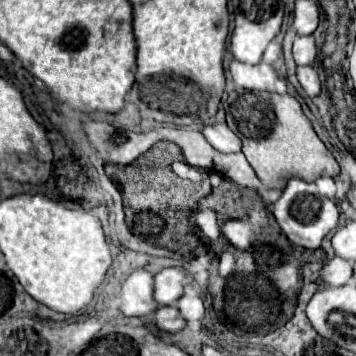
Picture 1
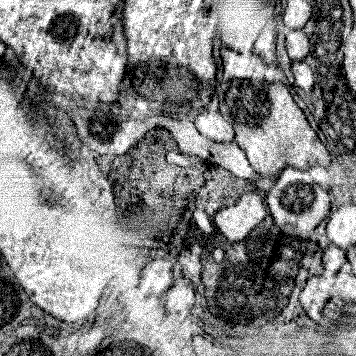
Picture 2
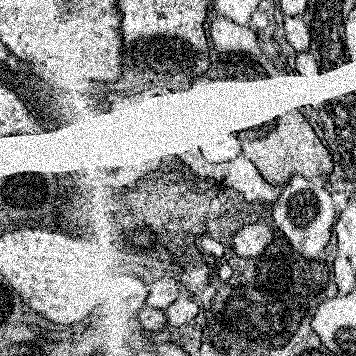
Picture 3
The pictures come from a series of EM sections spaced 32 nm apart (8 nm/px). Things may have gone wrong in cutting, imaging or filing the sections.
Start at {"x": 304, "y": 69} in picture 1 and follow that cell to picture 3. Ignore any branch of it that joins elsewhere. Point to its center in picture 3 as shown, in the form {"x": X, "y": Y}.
{"x": 306, "y": 66}

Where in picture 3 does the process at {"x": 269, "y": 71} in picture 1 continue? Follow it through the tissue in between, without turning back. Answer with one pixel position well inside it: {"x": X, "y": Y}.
{"x": 228, "y": 37}

